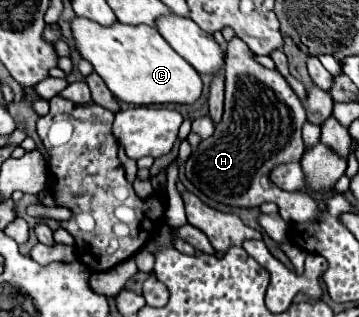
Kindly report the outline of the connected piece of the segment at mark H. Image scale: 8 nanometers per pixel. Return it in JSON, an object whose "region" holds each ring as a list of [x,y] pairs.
{"region":[[[232,37],[226,45],[226,105],[224,105],[224,117],[222,123],[216,127],[214,135],[210,139],[204,139],[198,149],[190,155],[186,173],[190,181],[210,199],[230,205],[230,207],[260,207],[262,203],[276,203],[280,207],[280,217],[286,223],[310,223],[320,217],[318,201],[312,199],[306,191],[284,191],[276,187],[270,181],[270,171],[280,163],[298,163],[304,155],[304,143],[302,143],[302,127],[308,121],[304,105],[296,97],[296,93],[290,89],[288,81],[272,69],[266,69],[256,61],[256,55],[252,49],[240,39]]]}

